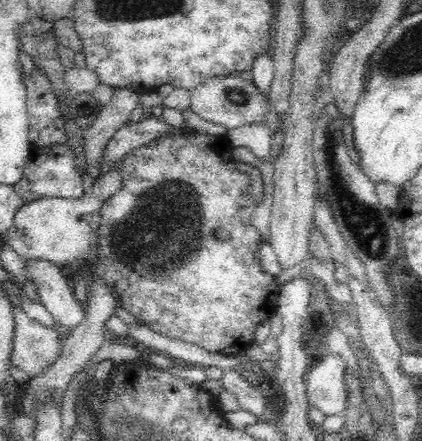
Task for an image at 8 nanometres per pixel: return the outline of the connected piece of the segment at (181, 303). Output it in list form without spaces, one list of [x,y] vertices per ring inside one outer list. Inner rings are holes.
[[[191,131],[178,135],[157,137],[147,144],[131,149],[119,163],[122,183],[103,203],[97,217],[97,237],[95,240],[98,245],[98,261],[95,264],[97,277],[111,286],[123,309],[151,330],[171,339],[191,342],[211,353],[233,356],[245,353],[254,342],[255,327],[258,327],[265,320],[269,320],[275,314],[281,287],[275,278],[276,276],[265,273],[259,262],[258,248],[262,238],[260,232],[251,224],[250,217],[257,204],[253,201],[247,189],[249,188],[249,176],[235,167],[236,162],[233,159],[231,148],[226,144],[225,136]],[[221,229],[229,231],[227,238],[222,242],[219,238],[216,238],[216,232]]]

